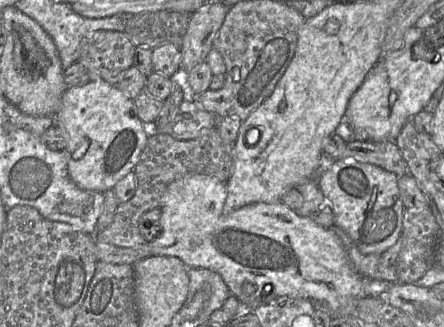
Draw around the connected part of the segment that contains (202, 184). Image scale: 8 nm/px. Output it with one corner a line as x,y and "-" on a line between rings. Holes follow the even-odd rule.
192,174
173,181
163,196
161,229
156,238
130,248
96,242
97,262
134,266
149,256
177,257
188,268
217,272
244,311
249,311
250,297
272,302
289,296
314,303
340,303
365,298
364,279
353,269
334,231
298,215
282,201
252,203
224,214
226,197
227,184
213,176
-
245,283
255,287
253,294
244,292
-
266,284
272,285
268,294
264,294

